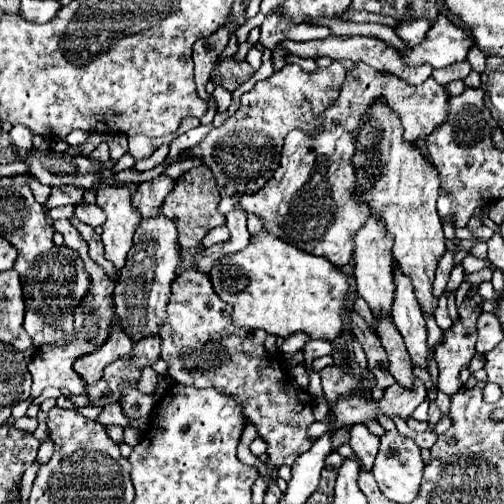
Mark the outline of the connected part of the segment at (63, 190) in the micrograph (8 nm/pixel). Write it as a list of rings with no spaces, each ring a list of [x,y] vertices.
[[[53,186],[51,194],[45,202],[45,208],[57,208],[57,206],[67,206],[67,204],[77,204],[83,198],[83,190],[77,186]]]

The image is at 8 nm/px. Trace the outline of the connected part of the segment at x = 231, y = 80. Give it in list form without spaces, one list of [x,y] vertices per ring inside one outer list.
[[[225,58],[217,70],[217,80],[215,84],[225,86],[227,90],[235,90],[239,84],[247,82],[253,76],[253,68],[247,62],[237,64],[233,58]]]

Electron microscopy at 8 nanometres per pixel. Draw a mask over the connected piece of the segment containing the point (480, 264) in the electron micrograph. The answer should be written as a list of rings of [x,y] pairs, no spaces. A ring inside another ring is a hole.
[[[467,254],[463,260],[461,260],[461,266],[463,266],[463,270],[465,272],[477,272],[477,270],[483,270],[483,268],[487,268],[487,260],[481,260],[481,258],[475,258],[475,256],[471,256],[471,254]]]

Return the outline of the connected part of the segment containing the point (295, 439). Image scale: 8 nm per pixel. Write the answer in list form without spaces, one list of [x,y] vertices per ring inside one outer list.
[[[195,268],[185,270],[179,274],[171,284],[171,296],[167,304],[167,320],[163,322],[163,328],[159,330],[161,336],[161,358],[169,366],[169,376],[183,384],[183,386],[195,386],[195,388],[215,388],[231,398],[235,398],[243,406],[243,414],[249,418],[251,424],[255,424],[259,436],[269,444],[269,464],[273,466],[293,466],[295,458],[311,448],[311,440],[307,438],[307,426],[313,422],[313,398],[309,392],[295,390],[289,382],[285,362],[279,358],[279,350],[275,346],[275,336],[263,332],[263,330],[247,330],[237,328],[231,320],[231,308],[227,302],[219,300],[217,292],[213,290],[213,284],[205,272],[199,272]]]

